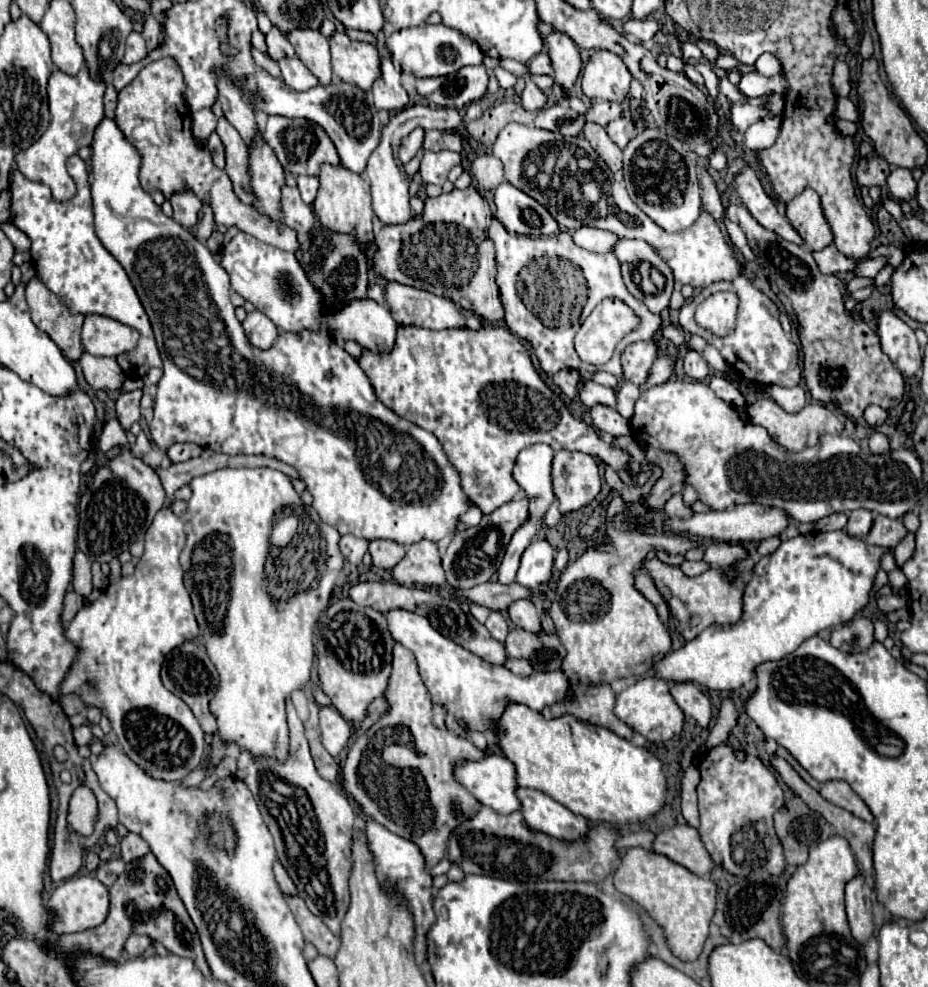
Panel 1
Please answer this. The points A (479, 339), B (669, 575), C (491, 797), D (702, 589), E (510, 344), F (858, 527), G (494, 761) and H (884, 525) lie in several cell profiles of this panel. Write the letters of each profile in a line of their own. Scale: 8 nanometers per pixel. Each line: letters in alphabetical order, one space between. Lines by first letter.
A E
B D
C G
F
H

